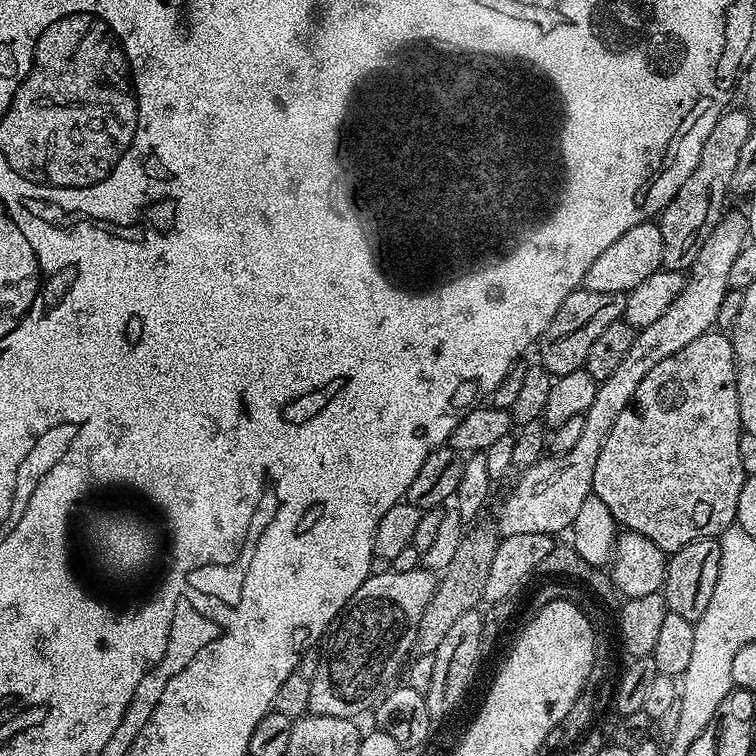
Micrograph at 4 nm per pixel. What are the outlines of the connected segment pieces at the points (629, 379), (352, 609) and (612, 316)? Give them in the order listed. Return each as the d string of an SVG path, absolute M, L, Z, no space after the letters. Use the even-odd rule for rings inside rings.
M743 211L727 212L715 221L708 237L697 247L690 275L676 300L660 318L637 331L626 358L622 358L614 374L597 383L594 402L590 402L583 414L582 435L578 437L574 448L561 456L545 455L519 473L512 493L501 502L496 512L494 524L501 537L514 534L559 534L563 528L564 531L571 529L582 502L586 502L586 498L592 495L598 454L602 454L602 446L606 438L610 438L610 430L614 422L618 422L618 414L622 414L622 410L631 404L638 390L638 382L642 382L642 378L646 378L646 374L650 374L658 362L670 358L670 354L678 354L682 346L694 342L694 338L702 338L702 334L717 327L718 310L722 310L722 302L730 290L731 267L748 236L747 215Z
M421 566L405 572L372 574L354 590L354 598L346 602L322 637L318 670L310 680L311 715L356 718L367 708L375 709L393 683L392 672L399 670L400 663L402 668L404 655L413 651L422 614L434 598L437 583L437 577Z
M579 288L566 296L558 314L551 319L551 324L540 336L536 344L539 363L551 373L553 377L565 376L583 367L586 354L594 344L598 335L606 327L619 320L624 315L626 297L623 293L604 294L601 291L590 291Z

